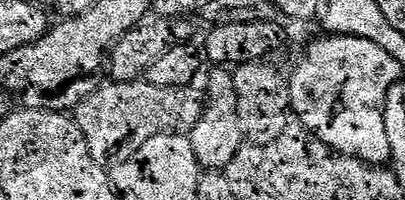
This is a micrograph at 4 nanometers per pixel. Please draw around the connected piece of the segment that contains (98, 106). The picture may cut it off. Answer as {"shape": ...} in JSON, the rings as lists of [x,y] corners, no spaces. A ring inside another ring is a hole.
{"shape":[[[144,79],[111,84],[101,84],[74,110],[75,123],[82,131],[94,163],[99,165],[111,167],[133,160],[154,135],[191,130],[200,118],[202,101],[192,94],[191,88],[154,87]]]}

